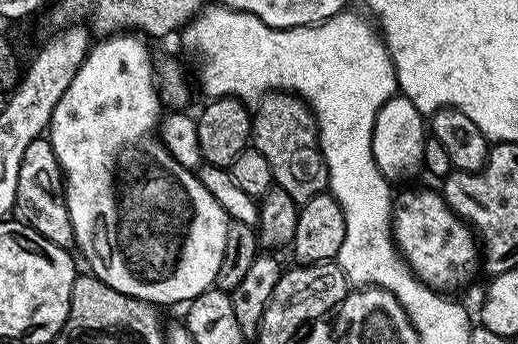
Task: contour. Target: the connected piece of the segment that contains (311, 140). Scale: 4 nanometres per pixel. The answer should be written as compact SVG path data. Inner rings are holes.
M271 91L257 102L252 113L252 148L268 159L275 185L288 191L299 203L312 199L328 185L326 158L318 146L315 125L316 118L309 104L296 93Z

